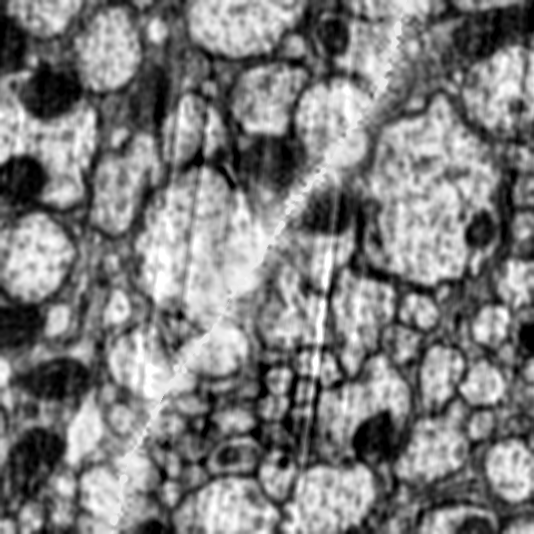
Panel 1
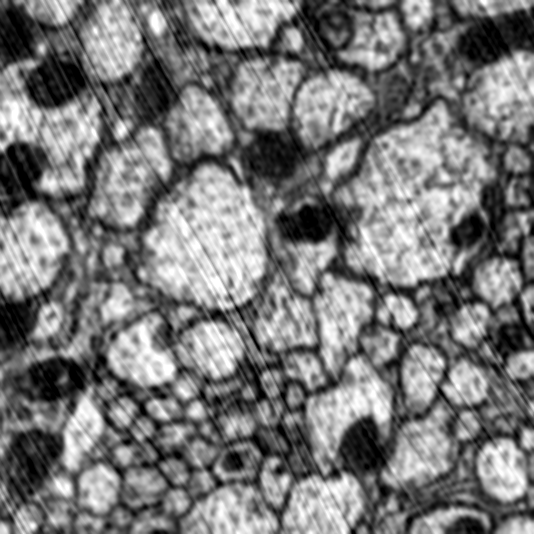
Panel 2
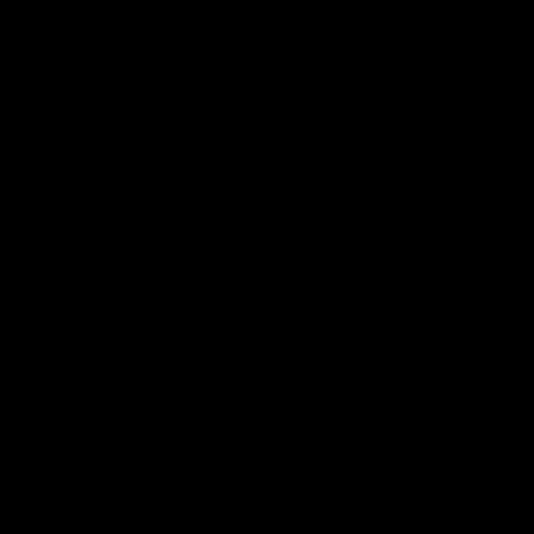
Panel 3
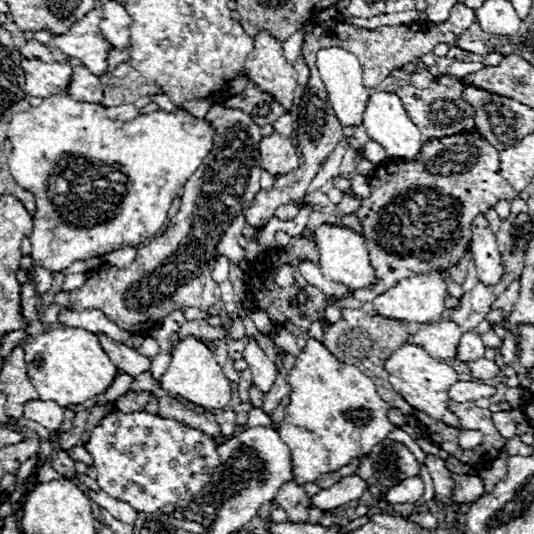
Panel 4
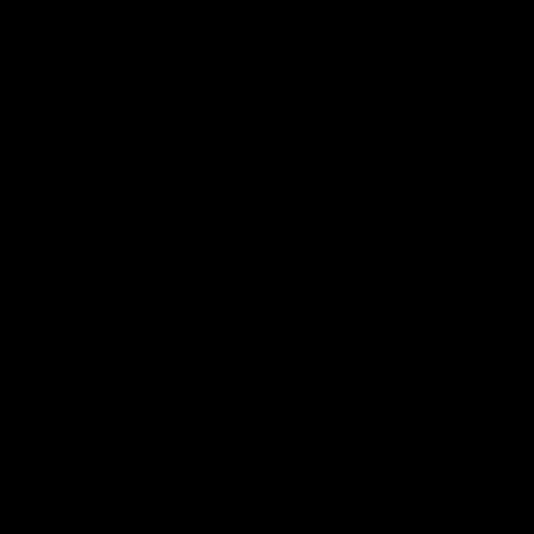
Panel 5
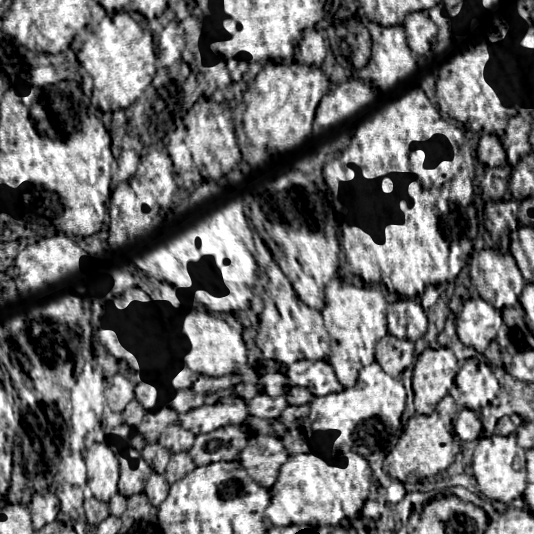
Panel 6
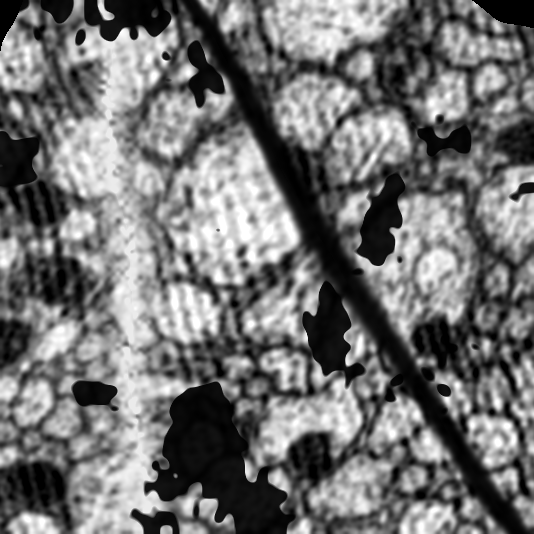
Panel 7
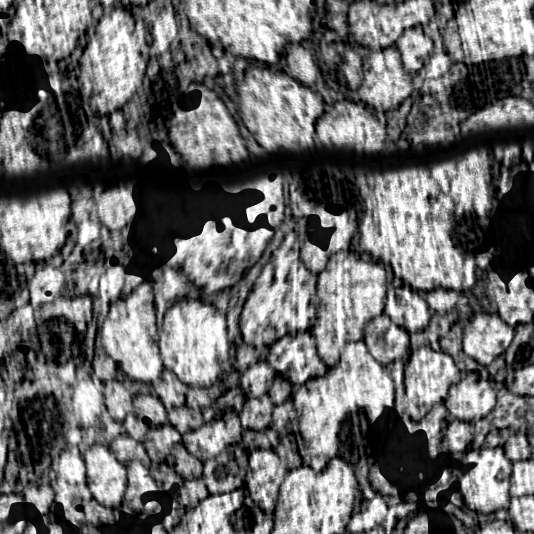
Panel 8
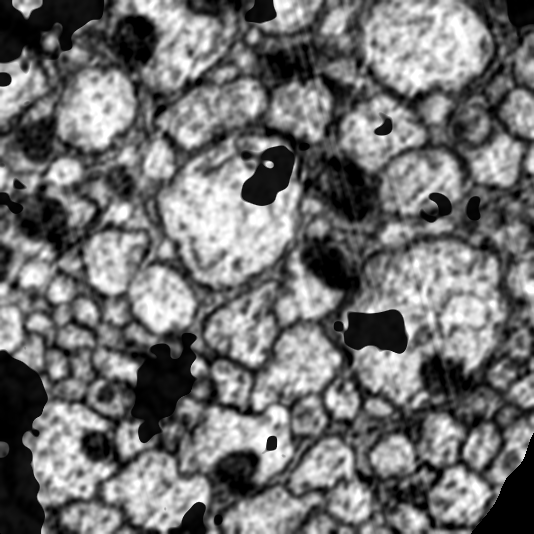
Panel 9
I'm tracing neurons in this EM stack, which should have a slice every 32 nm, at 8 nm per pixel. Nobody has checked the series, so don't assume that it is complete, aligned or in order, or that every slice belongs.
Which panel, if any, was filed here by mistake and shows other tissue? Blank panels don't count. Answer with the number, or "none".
4

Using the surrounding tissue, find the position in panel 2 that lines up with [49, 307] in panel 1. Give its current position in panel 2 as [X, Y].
[42, 304]

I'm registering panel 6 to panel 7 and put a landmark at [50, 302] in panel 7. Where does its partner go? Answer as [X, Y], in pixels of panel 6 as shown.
[54, 368]

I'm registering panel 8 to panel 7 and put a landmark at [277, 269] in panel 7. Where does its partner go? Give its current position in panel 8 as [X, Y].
[263, 255]

